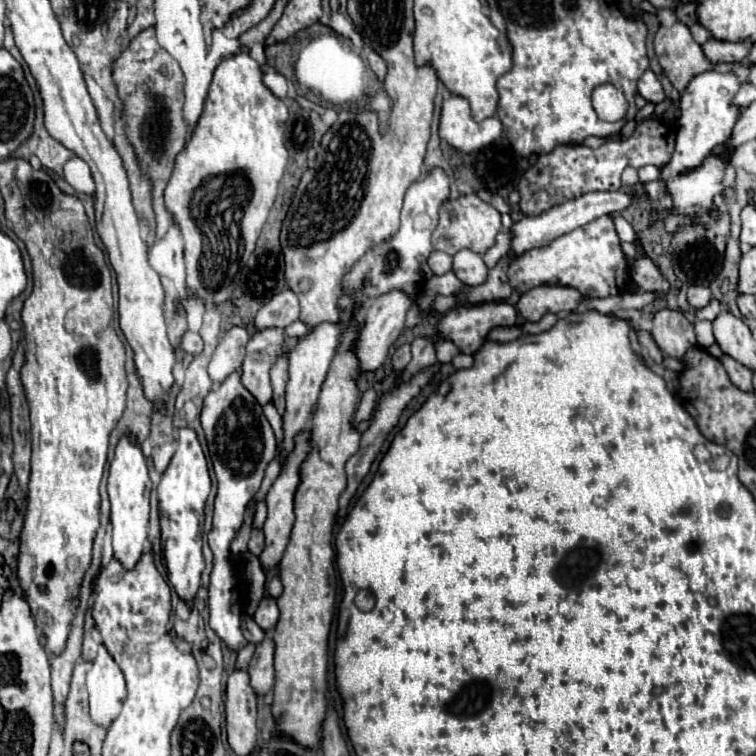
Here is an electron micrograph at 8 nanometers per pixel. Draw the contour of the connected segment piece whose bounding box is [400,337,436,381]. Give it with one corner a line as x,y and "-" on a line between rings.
418,337
412,343
412,361
406,365
404,375
400,377
400,381
410,379
412,375
416,375
418,371
422,371
424,367
436,363
436,341
432,337

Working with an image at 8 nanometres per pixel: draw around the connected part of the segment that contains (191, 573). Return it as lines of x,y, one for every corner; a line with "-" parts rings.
182,427
176,433
176,455
158,485
160,501
160,529
164,543
164,557
168,569
168,581
182,599
194,599
200,587
200,575
204,569
200,521
204,519
204,505
210,495
210,473
198,435
190,427

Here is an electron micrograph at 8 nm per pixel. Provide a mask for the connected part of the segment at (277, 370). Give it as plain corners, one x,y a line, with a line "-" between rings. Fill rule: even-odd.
282,353
278,357
278,361
274,363
274,367
270,371
270,379
272,379
272,389
274,389
272,403
276,405
278,413
284,415
284,411
286,411
284,395
286,395
286,383
288,383
288,353

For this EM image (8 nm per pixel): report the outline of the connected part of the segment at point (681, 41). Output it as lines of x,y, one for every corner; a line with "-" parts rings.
674,23
672,27
660,27
654,37
654,49
664,69
664,75
678,91
684,91
688,81
702,71
716,69
725,73
733,72
739,67
749,67
744,62
714,65
712,61
708,61
702,47
692,39
684,23

